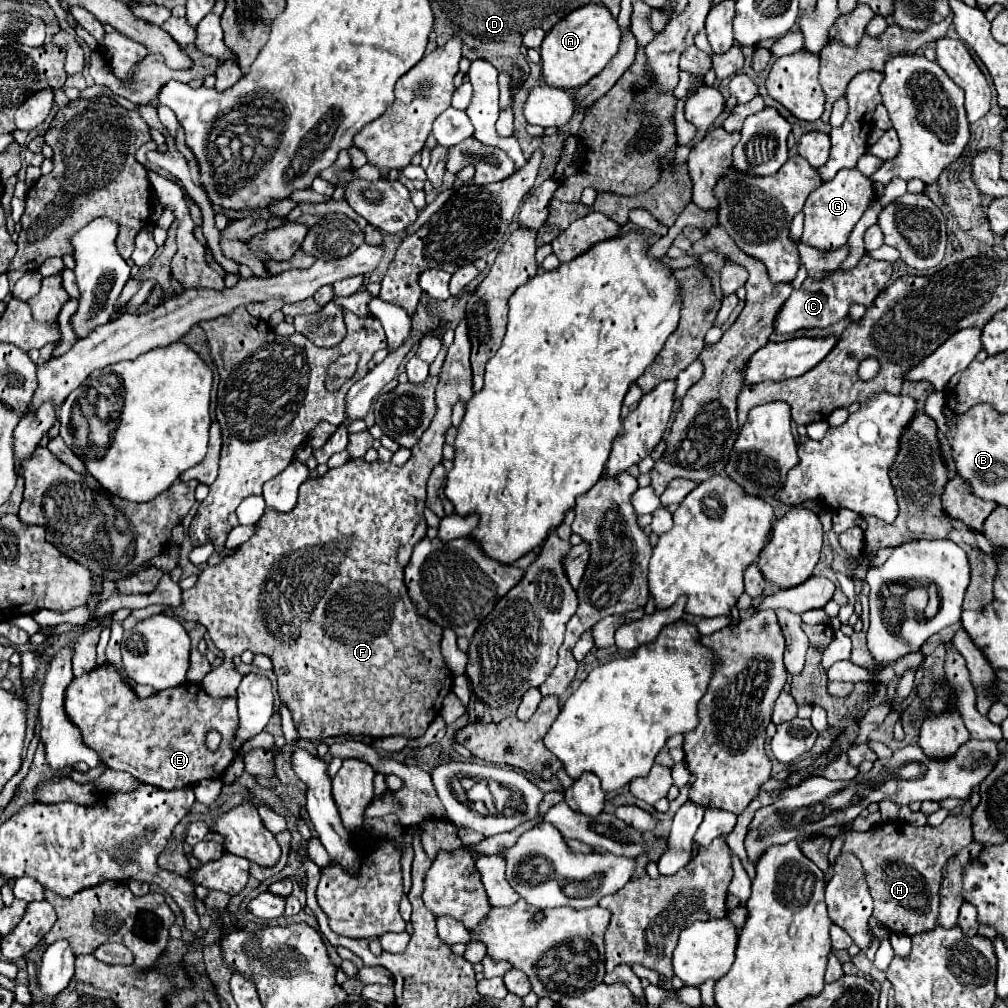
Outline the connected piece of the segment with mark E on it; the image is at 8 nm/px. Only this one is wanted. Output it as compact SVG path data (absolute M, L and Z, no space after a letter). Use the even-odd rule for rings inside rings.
M105 663L89 673L83 673L81 677L73 677L69 689L65 689L65 713L69 721L73 721L73 725L81 729L81 739L85 741L85 745L97 751L101 761L109 769L127 771L137 781L155 787L177 785L161 789L183 789L193 787L201 779L219 779L235 757L235 751L229 747L229 743L237 731L237 699L213 699L203 691L201 685L195 683L183 683L179 687L159 691L153 697L139 699L125 681L125 677L115 669L115 665ZM213 729L221 733L221 743L217 751L211 751L205 743L207 733Z

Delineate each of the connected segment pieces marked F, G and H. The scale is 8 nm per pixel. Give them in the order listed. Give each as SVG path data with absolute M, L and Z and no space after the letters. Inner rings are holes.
M463 319L457 327L455 327L455 341L449 347L441 373L439 373L439 383L437 383L437 391L435 391L435 403L437 403L437 413L429 425L429 429L423 433L423 437L419 439L419 443L413 447L413 453L409 457L409 461L401 467L395 467L393 463L383 463L383 461L373 461L367 463L363 459L349 459L345 465L329 469L323 479L307 479L301 489L299 489L299 501L295 505L293 511L289 513L273 513L273 511L265 511L265 515L259 521L259 529L257 533L243 543L235 555L225 557L219 565L207 567L205 571L201 571L197 583L183 591L183 601L179 607L165 607L165 605L151 605L145 609L135 609L125 621L123 621L123 629L131 629L135 627L139 621L143 621L149 615L157 615L165 609L173 611L175 617L181 617L185 621L195 621L201 623L211 641L223 651L223 655L231 655L231 653L243 653L243 651L251 651L251 653L263 653L267 657L273 659L273 673L277 677L277 691L279 691L279 699L281 703L291 711L293 715L293 723L299 729L299 737L307 739L307 741L323 741L327 737L341 737L341 735L349 735L349 737L359 737L359 735L369 735L373 739L383 739L383 737L395 737L395 735L403 735L403 737L419 737L427 731L429 723L437 717L439 713L439 701L443 701L443 697L447 697L447 693L453 687L453 673L449 671L449 667L445 665L445 659L441 655L439 643L441 643L441 627L433 625L427 617L421 617L417 613L417 609L413 609L413 603L409 599L405 581L403 581L403 569L409 563L411 551L413 547L425 537L427 525L423 519L423 509L425 509L425 487L427 487L427 479L429 473L433 471L433 467L437 463L441 463L441 449L445 443L445 431L451 427L451 407L457 401L467 403L473 397L473 389L471 389L471 365L469 365L469 355L471 355L471 341L467 335L467 321Z
M841 169L835 179L817 187L805 201L803 215L805 215L805 229L803 229L803 243L815 249L839 249L847 243L849 233L853 231L855 223L867 211L867 207L875 201L875 189L869 177L865 177L859 169Z
M949 815L939 827L911 827L903 821L879 823L859 833L851 831L843 839L841 853L853 853L863 869L873 897L873 917L889 931L915 935L935 927L939 915L939 885L943 865L973 841L969 815Z

